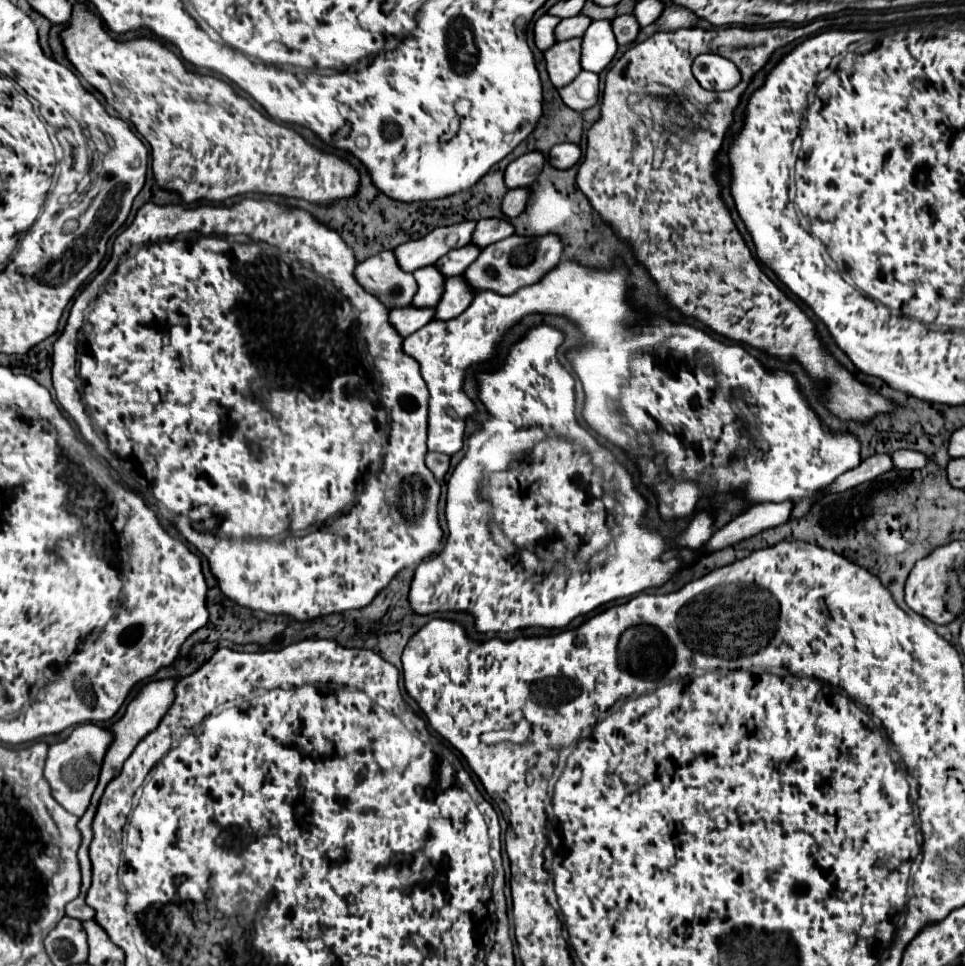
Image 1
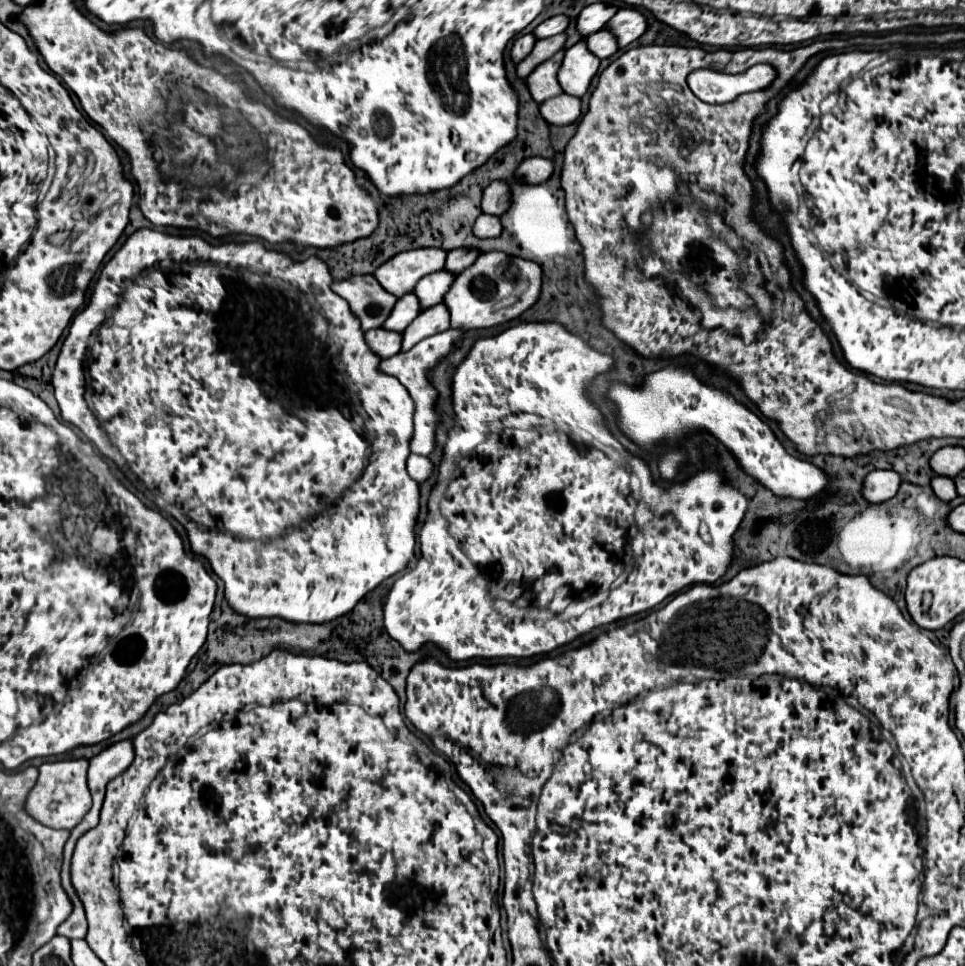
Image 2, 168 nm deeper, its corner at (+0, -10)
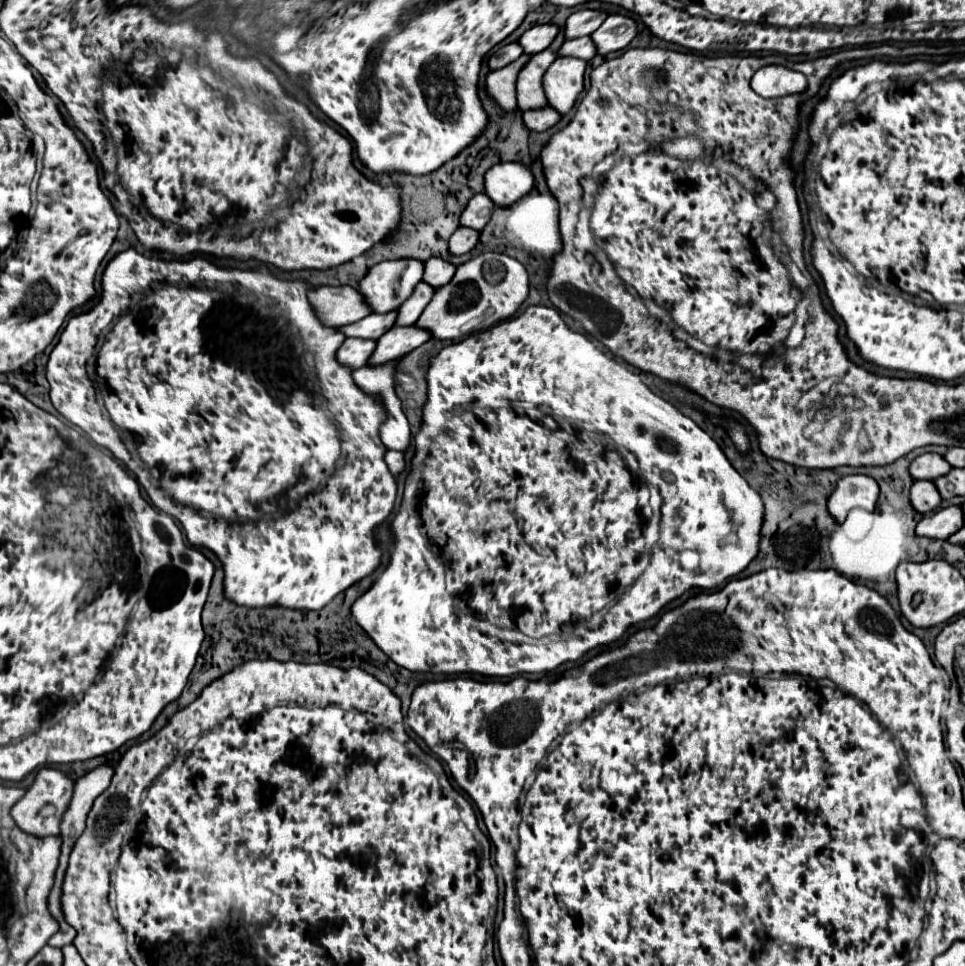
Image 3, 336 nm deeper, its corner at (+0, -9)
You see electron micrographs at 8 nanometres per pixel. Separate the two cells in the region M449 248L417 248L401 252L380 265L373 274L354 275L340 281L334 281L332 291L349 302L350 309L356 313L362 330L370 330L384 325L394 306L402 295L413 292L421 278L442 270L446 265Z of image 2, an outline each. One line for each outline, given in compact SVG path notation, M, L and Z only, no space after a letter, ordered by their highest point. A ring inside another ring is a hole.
M417 248L401 252L380 265L373 276L389 294L398 298L413 292L421 278L442 270L449 248Z
M373 274L334 281L331 288L349 302L350 309L356 313L365 331L383 326L399 299L389 294Z

